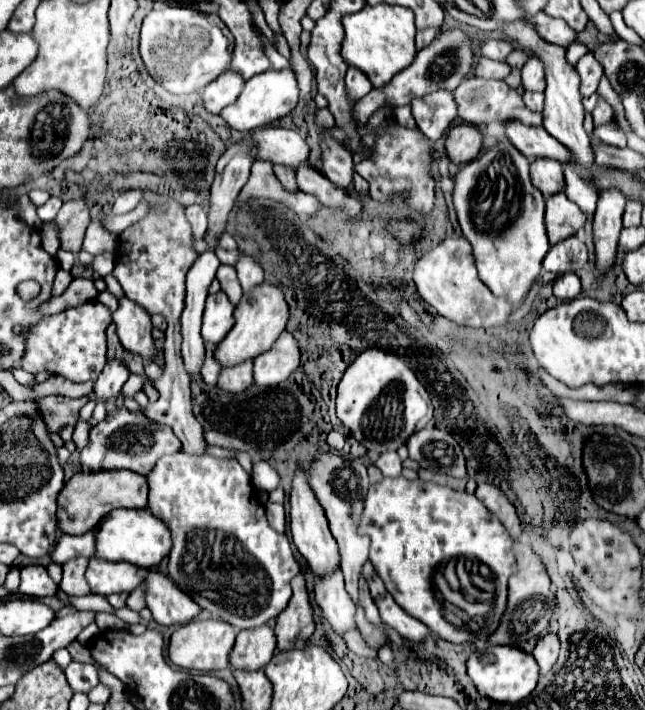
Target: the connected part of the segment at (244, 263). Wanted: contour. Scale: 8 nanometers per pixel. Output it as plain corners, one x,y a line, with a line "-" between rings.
245,253
239,255
239,259
235,263
235,269
237,269
237,275
239,275
243,291
249,291
253,285
257,285
257,283
263,281
263,269
261,269
261,265
253,257
249,257

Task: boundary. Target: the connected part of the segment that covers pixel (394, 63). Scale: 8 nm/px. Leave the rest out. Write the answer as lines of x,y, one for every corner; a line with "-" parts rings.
379,3
375,7
363,7
359,13
347,15
343,19
345,27
345,39
341,45
341,55
343,59
361,69
373,83
375,89
381,89
391,81
395,73
411,65
411,61
417,55
415,47
415,19
411,9
407,7
393,7
387,3

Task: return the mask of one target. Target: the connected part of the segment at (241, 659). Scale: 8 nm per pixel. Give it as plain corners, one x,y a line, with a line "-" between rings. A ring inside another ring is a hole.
271,627
247,629
237,635
235,649
231,651
231,667
243,671
263,669
275,653
275,633

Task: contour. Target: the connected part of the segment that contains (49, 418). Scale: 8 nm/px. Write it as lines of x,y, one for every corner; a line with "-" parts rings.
51,395
51,397
41,397
39,409
41,415
47,423
47,429
51,433
59,433
61,427
65,425
75,425
81,407
87,403
87,397
79,397
79,399
71,399
71,397
61,397
61,395

